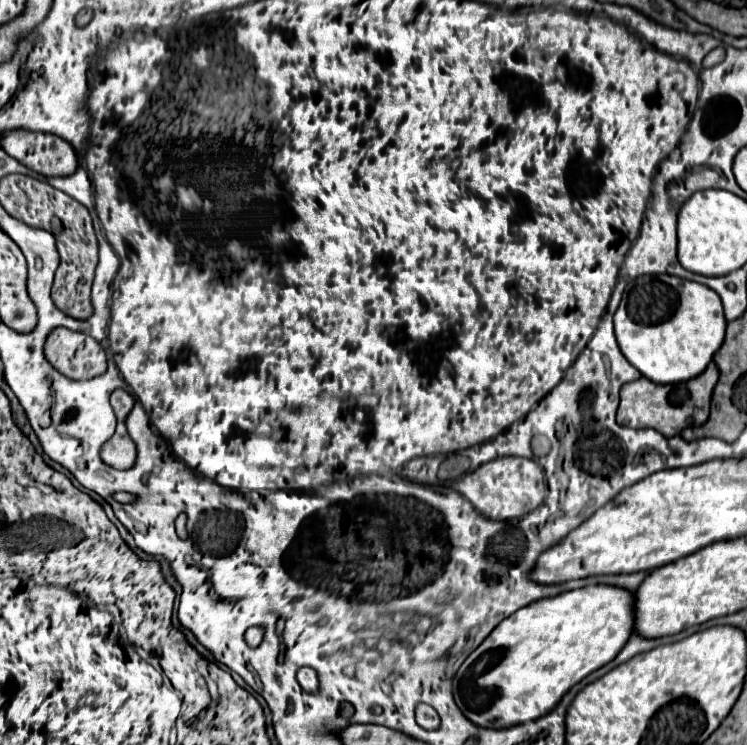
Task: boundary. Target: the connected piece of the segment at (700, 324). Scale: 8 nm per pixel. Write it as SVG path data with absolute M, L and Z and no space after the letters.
M670 274L630 280L614 312L614 334L626 360L656 384L672 384L698 376L722 346L726 318L720 296L698 282Z

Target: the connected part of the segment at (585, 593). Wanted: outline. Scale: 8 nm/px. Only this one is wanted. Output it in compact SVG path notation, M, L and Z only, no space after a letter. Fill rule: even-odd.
M586 586L554 598L538 600L502 620L492 634L464 660L452 680L460 712L482 728L510 728L550 712L558 700L584 676L608 664L634 634L634 594L616 586Z

